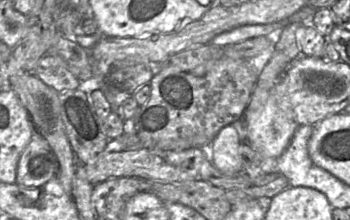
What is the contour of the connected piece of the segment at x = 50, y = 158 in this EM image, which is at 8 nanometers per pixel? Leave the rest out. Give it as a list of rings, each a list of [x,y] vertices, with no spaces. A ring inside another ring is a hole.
[[[34,132],[20,156],[16,182],[28,187],[41,186],[57,177],[58,170],[53,149],[43,136]]]

